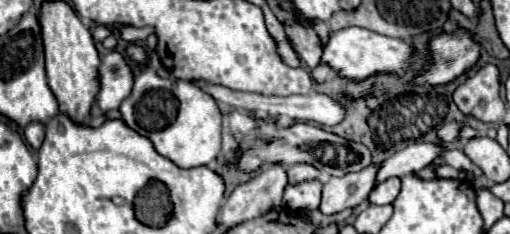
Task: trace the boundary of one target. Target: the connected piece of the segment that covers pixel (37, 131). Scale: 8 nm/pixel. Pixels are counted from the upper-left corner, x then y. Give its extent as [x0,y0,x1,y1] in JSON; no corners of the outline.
[25,123,45,149]

